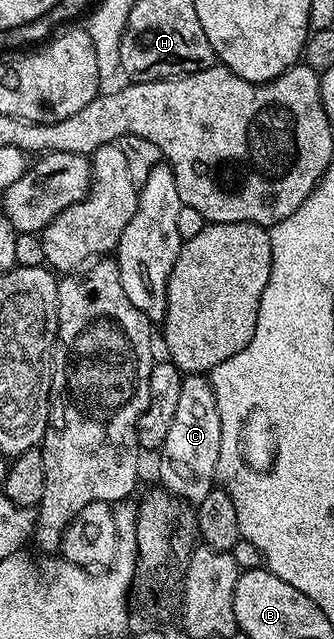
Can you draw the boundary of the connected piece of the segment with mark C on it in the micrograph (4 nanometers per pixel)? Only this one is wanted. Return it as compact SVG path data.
M189 373L182 378L182 391L178 396L177 409L174 410L173 423L163 446L158 450L159 484L172 496L193 505L200 504L216 482L218 454L221 452L221 418L218 415L217 399L214 398L211 381L202 374Z

